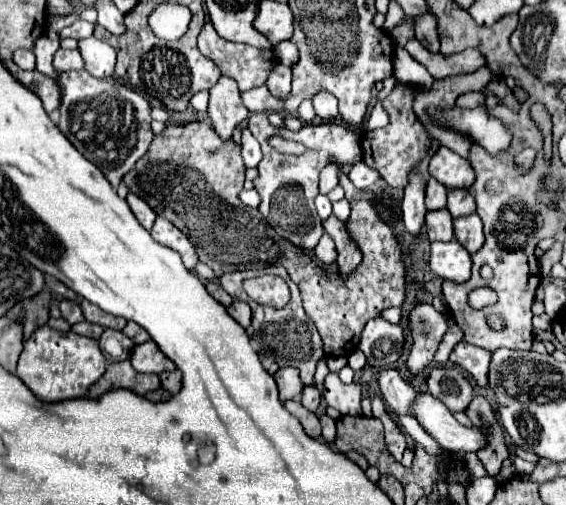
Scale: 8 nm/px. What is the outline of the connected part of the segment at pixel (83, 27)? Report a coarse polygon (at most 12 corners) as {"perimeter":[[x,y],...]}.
{"perimeter":[[75,20],[59,32],[59,38],[93,34],[95,24]]}

